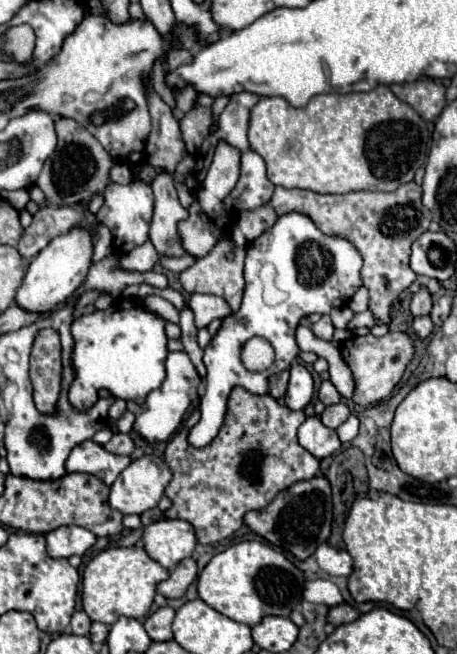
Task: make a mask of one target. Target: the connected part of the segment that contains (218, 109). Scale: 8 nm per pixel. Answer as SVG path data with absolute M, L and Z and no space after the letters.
M218 97L215 99L212 105L212 118L213 124L211 128L211 133L213 133L217 128L218 118L222 111L225 109L226 105L228 104L229 97Z

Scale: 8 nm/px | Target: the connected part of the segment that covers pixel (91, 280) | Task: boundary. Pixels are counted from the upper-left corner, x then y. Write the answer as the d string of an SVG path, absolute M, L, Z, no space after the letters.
M108 255L106 259L94 263L88 269L88 277L84 279L84 285L80 285L80 289L76 289L74 297L80 297L86 291L106 291L112 297L118 297L118 291L122 293L128 285L140 285L140 283L148 283L154 287L166 287L168 279L164 273L156 273L156 271L124 271L118 265L118 259L114 255Z

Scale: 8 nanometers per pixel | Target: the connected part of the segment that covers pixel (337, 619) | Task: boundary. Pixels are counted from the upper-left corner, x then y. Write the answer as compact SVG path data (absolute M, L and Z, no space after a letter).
M340 603L340 605L334 605L334 607L330 607L330 611L328 611L328 621L332 623L332 625L342 625L342 623L350 623L350 621L354 621L354 619L358 619L358 609L354 609L352 605L348 605L348 603Z

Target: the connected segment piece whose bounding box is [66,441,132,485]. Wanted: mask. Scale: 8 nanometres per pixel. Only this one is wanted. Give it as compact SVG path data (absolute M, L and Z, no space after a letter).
M84 441L72 449L66 461L66 469L68 473L90 473L102 479L106 485L112 485L130 461L132 459L126 455L108 453L102 445L94 441Z

